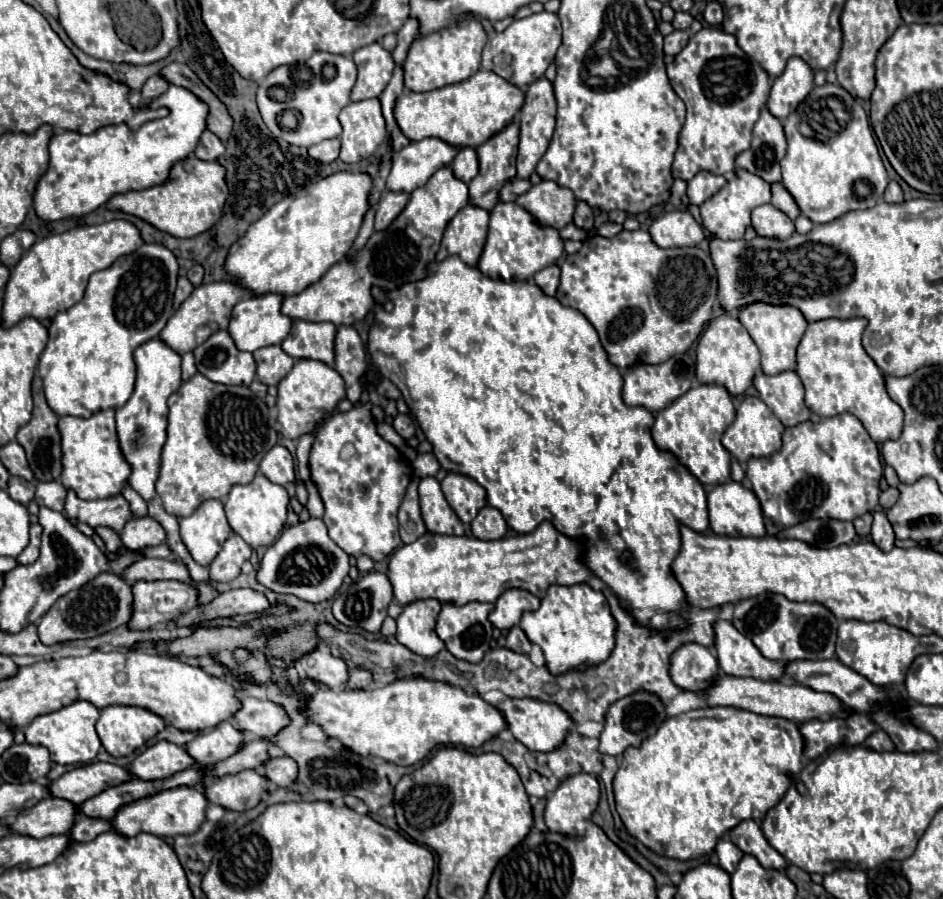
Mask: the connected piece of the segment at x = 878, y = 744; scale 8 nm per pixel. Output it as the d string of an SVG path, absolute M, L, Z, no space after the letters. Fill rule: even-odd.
M878 729L876 733L872 733L872 735L864 741L864 745L870 747L870 749L874 749L874 751L894 751L894 743L890 741L890 737L888 737L882 729Z

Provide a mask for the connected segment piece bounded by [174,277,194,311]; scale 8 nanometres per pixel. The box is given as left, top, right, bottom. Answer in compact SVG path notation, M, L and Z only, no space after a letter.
M180 277L178 279L178 289L176 289L176 293L174 293L174 311L176 311L176 307L180 307L180 303L192 293L192 283L186 279L186 277Z

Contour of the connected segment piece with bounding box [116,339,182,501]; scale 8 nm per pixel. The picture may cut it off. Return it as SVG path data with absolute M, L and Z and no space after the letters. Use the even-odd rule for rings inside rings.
M150 339L134 351L136 363L136 389L128 403L116 409L116 431L122 457L130 465L132 473L128 485L144 499L150 501L156 495L156 479L160 473L160 455L166 443L168 427L168 397L180 387L180 361L182 357L172 351L162 339Z

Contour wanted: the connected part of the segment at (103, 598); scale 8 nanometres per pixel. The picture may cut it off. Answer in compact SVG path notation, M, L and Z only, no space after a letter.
M100 573L92 583L86 583L84 587L62 595L48 609L48 613L40 619L40 625L38 625L40 641L44 645L58 645L64 641L88 639L88 637L108 633L130 619L130 605L132 605L130 585L114 573Z

